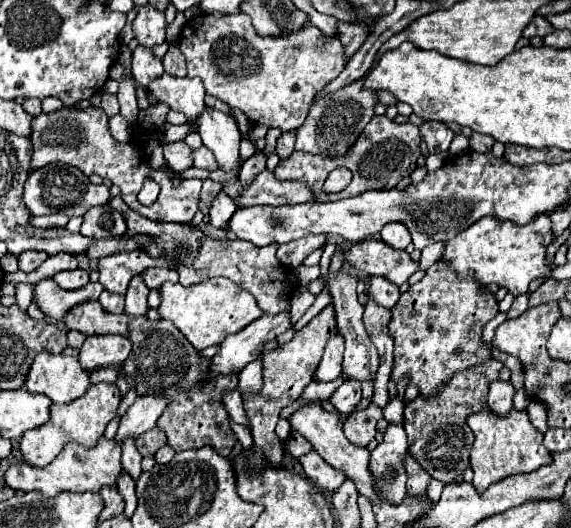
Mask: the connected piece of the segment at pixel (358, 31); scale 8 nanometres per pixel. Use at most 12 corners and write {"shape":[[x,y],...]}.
{"shape":[[340,21],[338,37],[350,59],[366,41],[364,23]]}

